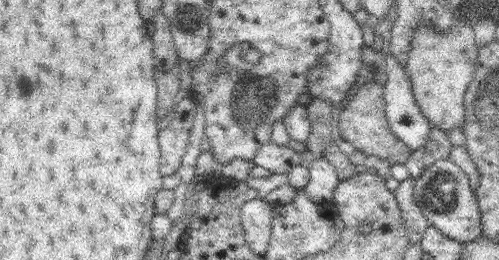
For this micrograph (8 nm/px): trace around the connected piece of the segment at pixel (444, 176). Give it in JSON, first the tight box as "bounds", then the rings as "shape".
{"bounds":[413,160,483,244],"shape":[[[437,160],[423,170],[413,186],[413,202],[431,226],[435,226],[443,236],[459,244],[471,244],[483,234],[479,206],[469,190],[469,178],[451,160]]]}

